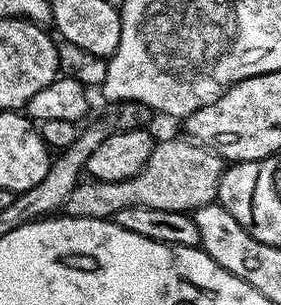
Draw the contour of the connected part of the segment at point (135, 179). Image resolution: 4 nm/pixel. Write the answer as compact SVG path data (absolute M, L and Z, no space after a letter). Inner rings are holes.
M187 135L157 140L152 146L146 167L121 181L83 180L70 191L63 212L78 219L114 219L125 207L154 207L158 211L182 211L195 214L196 210L213 204L218 198L218 187L226 162L212 149L199 145Z

